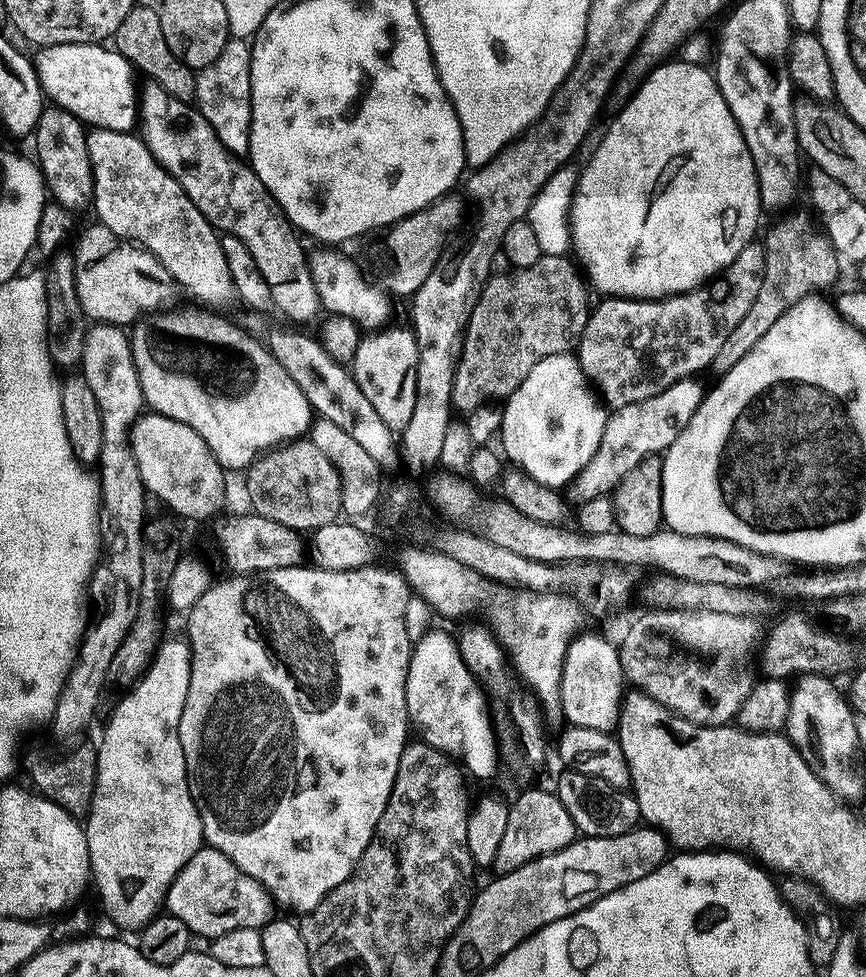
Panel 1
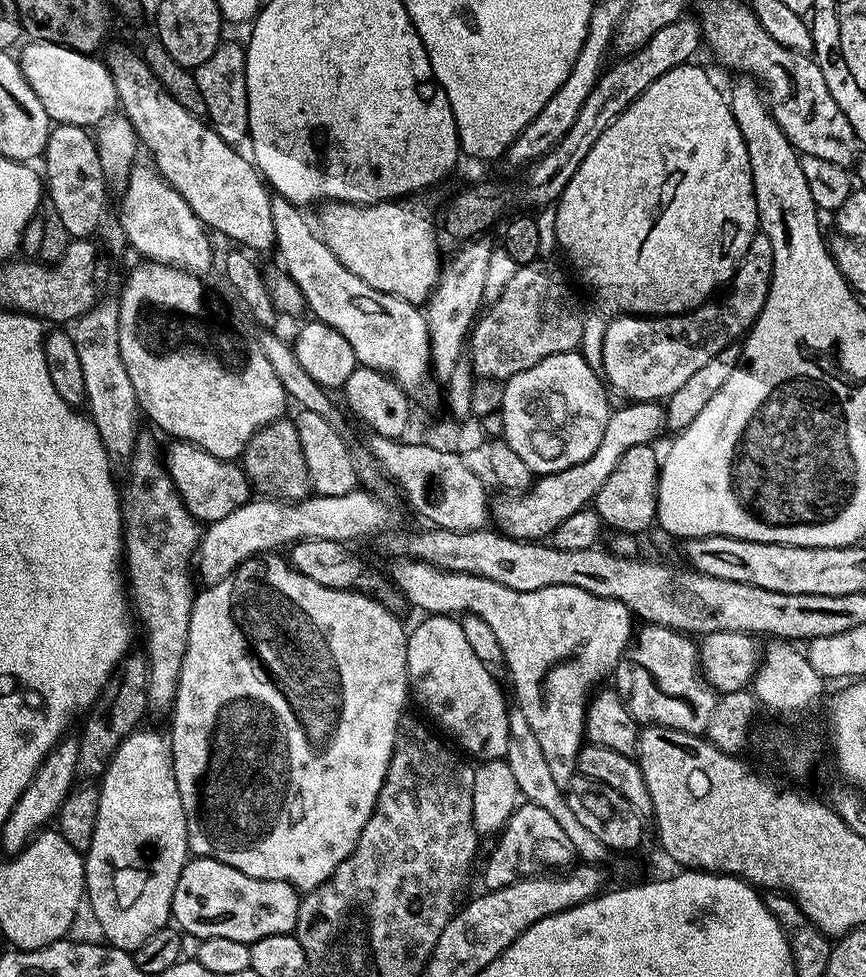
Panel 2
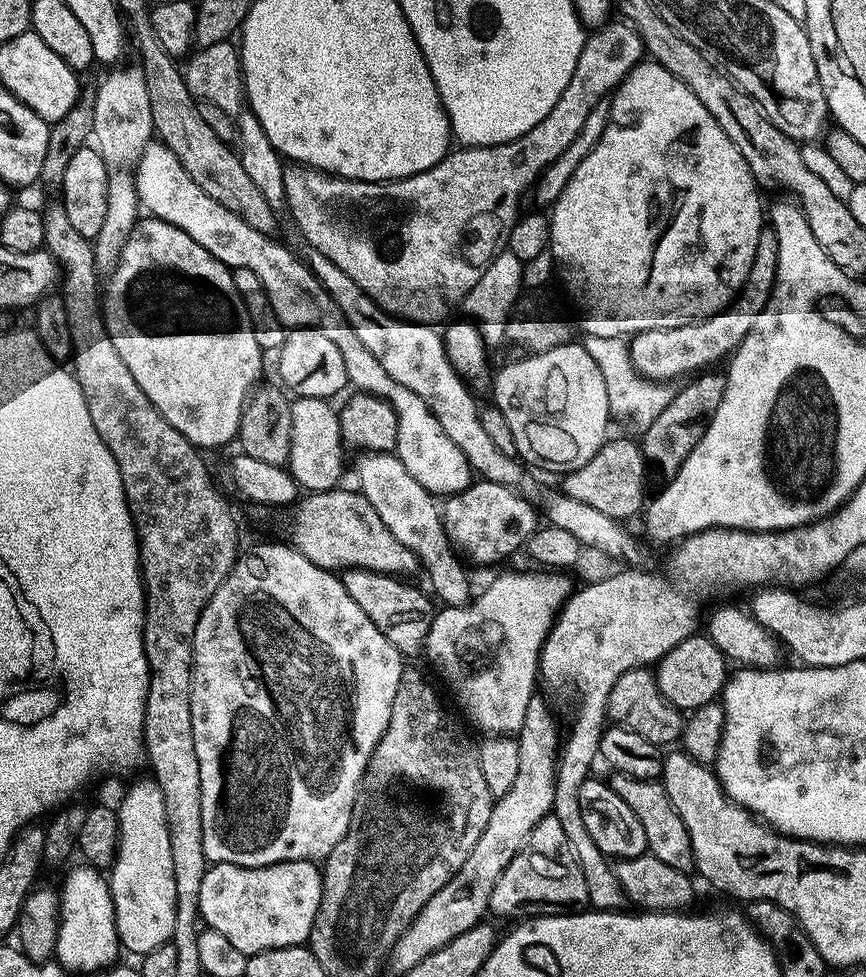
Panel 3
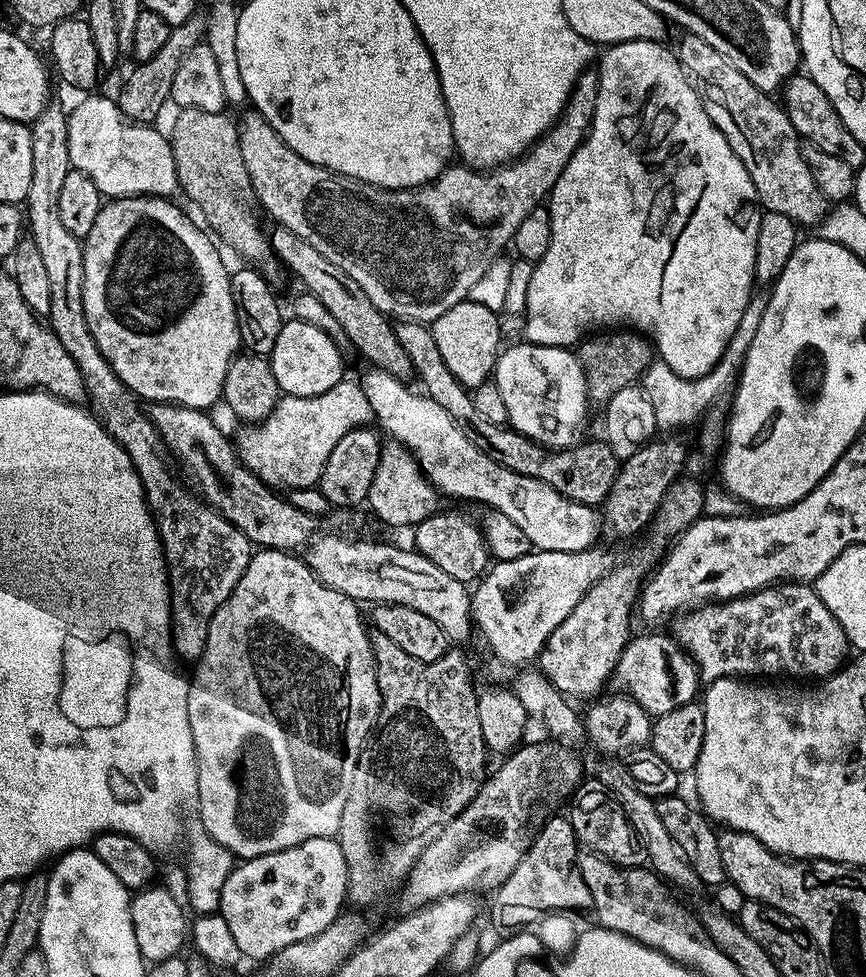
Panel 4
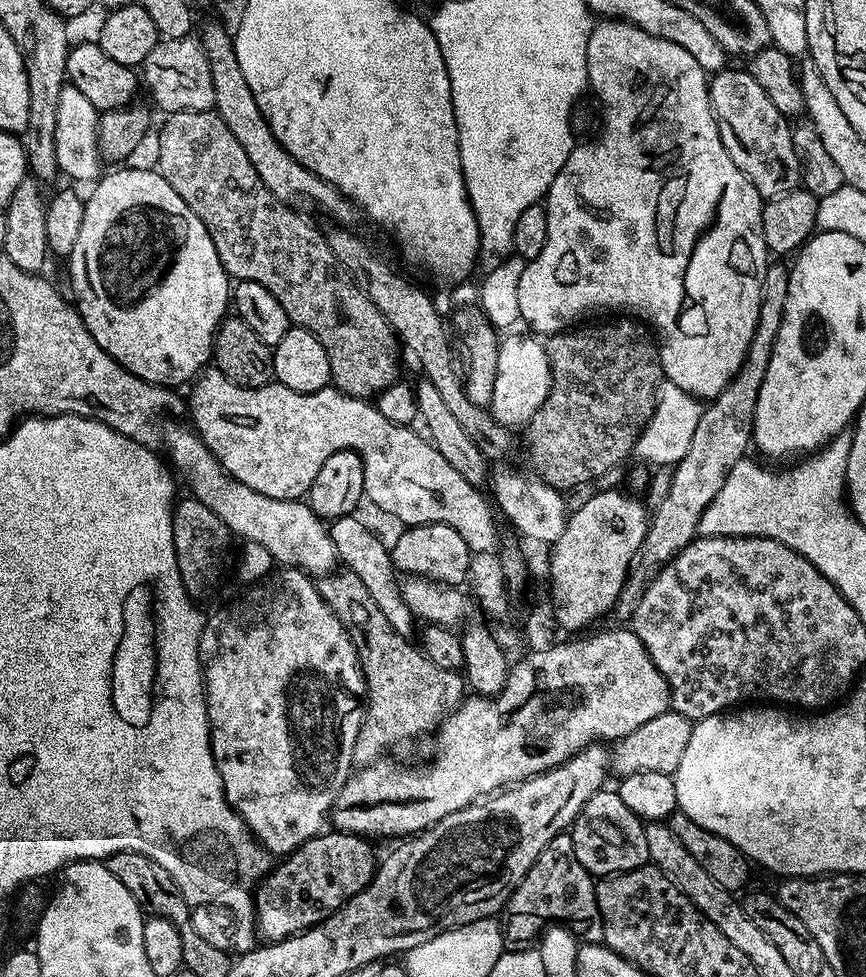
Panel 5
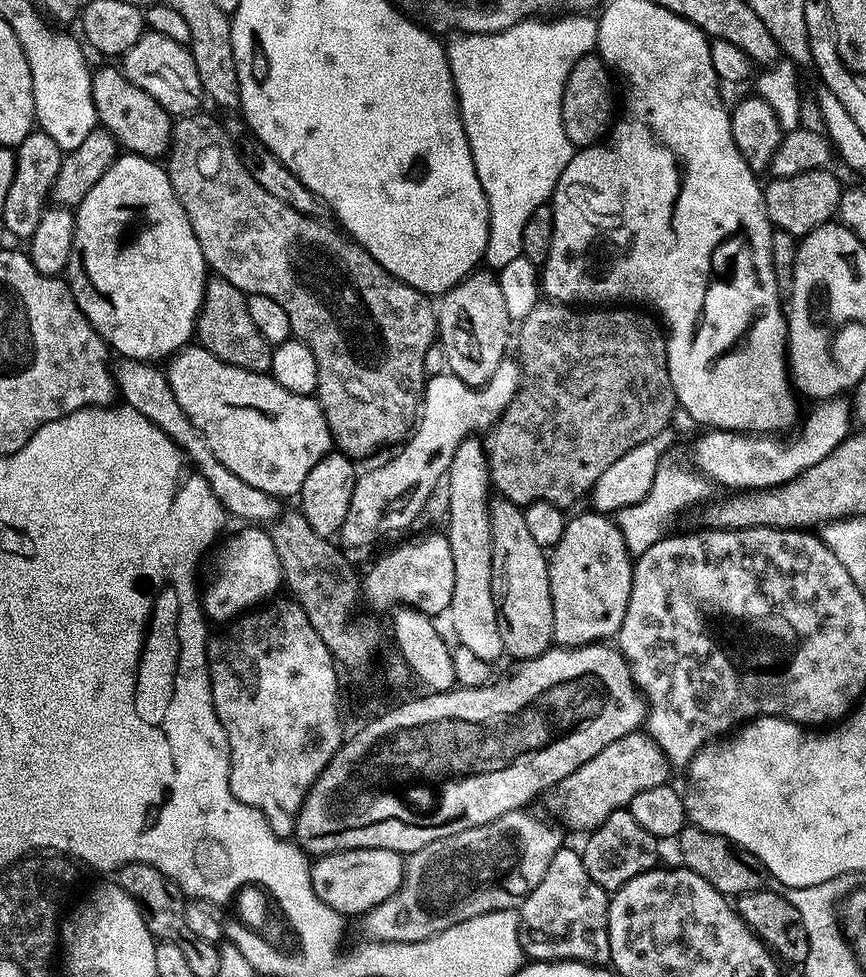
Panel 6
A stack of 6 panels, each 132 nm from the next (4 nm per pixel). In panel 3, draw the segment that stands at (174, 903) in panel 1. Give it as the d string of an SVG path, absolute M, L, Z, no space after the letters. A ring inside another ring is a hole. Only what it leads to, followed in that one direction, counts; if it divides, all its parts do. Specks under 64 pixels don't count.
M287 860L265 868L212 864L202 878L202 890L198 890L199 919L207 927L218 930L218 934L223 934L247 957L275 948L298 948L307 945L314 918L318 914L318 906L322 902L323 889L323 871L310 860Z

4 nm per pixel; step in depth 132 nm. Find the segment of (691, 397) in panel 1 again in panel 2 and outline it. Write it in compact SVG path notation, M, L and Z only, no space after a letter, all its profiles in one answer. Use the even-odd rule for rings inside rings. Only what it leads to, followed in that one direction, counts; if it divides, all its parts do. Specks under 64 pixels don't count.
M638 400L625 403L623 406L625 408L620 408L617 412L615 409L609 415L606 430L600 436L598 450L594 450L594 454L590 454L590 458L586 458L566 470L543 473L539 478L533 479L532 485L524 492L500 494L497 500L495 497L490 504L490 516L494 521L495 527L503 532L504 535L512 536L515 540L543 541L545 538L555 534L562 526L562 522L566 522L566 518L570 518L570 514L578 514L583 508L589 507L595 501L598 490L602 490L602 486L606 486L606 482L610 478L614 466L618 466L622 454L626 454L626 450L630 450L630 446L652 444L655 441L655 436L660 431L665 431L666 408L663 403L655 400Z

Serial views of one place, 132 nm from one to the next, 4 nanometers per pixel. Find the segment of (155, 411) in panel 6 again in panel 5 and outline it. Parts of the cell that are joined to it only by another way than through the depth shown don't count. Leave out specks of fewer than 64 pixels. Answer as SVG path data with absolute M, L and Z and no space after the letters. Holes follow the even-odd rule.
M168 422L163 425L162 444L163 447L168 447L168 454L172 458L170 459L171 465L174 468L176 466L184 475L184 480L188 483L189 490L192 491L189 493L195 499L201 500L210 510L214 510L214 514L218 514L218 518L226 522L228 531L233 537L240 539L241 536L241 541L244 542L258 542L258 546L266 546L266 550L270 550L272 559L277 565L298 568L316 578L327 576L337 567L336 551L334 542L328 533L328 524L316 516L312 507L303 499L266 498L266 494L258 494L258 490L250 490L250 486L228 475L226 469L214 458L212 451L204 445L199 432L187 425L185 427L180 425L180 422Z

